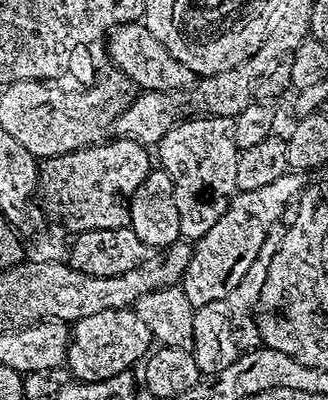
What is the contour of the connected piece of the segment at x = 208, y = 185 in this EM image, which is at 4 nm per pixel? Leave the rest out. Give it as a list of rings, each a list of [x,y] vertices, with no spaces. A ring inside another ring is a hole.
[[[200,115],[197,118],[197,121],[184,121],[181,125],[179,122],[162,138],[158,146],[158,152],[160,152],[158,157],[159,168],[162,169],[168,165],[168,168],[165,169],[166,175],[172,173],[170,183],[174,187],[174,203],[180,224],[180,235],[184,239],[204,237],[206,231],[210,231],[210,227],[214,227],[218,223],[218,219],[224,216],[229,205],[233,204],[232,193],[237,192],[236,159],[238,150],[232,138],[231,128],[220,129],[219,125],[221,124],[217,118],[211,115]]]

